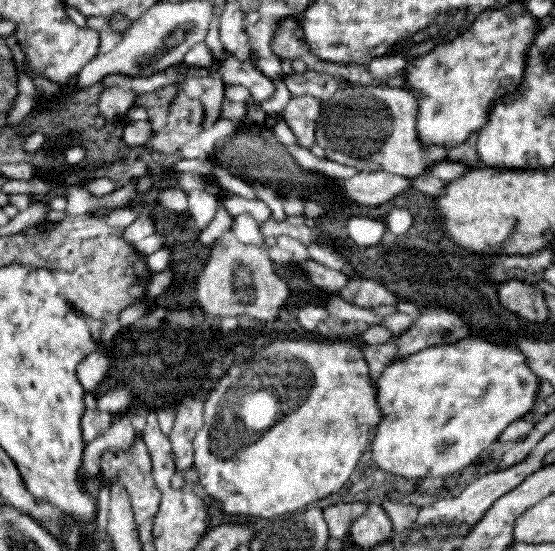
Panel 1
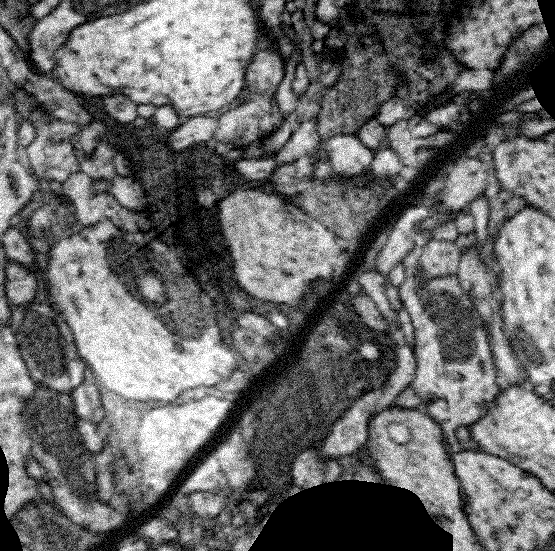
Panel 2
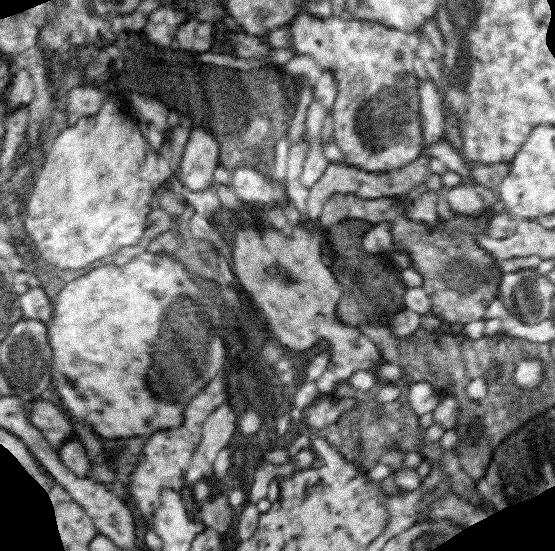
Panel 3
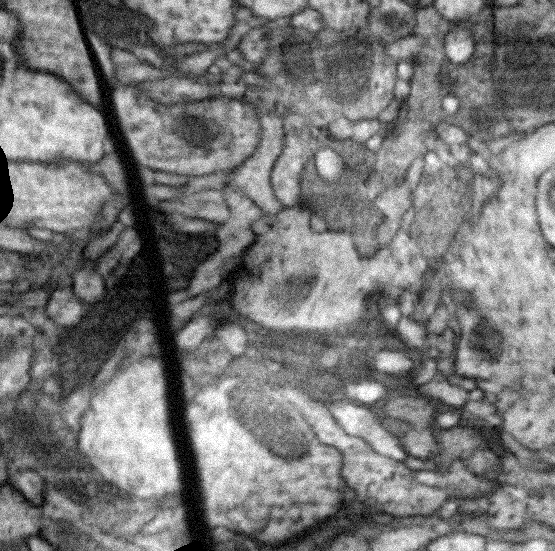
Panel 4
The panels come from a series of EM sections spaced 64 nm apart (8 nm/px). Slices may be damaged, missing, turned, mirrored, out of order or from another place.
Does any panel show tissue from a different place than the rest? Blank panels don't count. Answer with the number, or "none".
none

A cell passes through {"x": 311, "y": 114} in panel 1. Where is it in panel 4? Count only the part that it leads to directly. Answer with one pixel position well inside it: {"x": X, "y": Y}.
{"x": 251, "y": 178}

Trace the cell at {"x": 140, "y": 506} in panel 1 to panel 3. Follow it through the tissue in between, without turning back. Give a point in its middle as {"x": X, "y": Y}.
{"x": 175, "y": 532}

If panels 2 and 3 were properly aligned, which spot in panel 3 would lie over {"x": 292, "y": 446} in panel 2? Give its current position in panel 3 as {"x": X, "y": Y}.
{"x": 168, "y": 62}

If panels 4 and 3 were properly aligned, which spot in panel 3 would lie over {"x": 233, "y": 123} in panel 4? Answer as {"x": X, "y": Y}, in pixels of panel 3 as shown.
{"x": 393, "y": 150}

